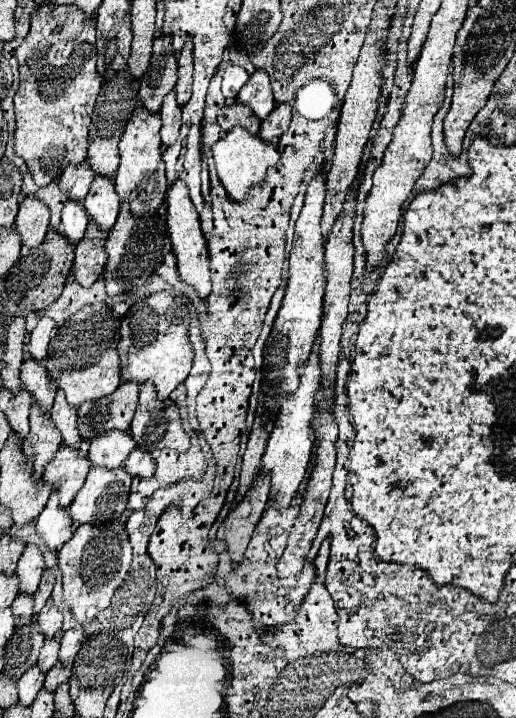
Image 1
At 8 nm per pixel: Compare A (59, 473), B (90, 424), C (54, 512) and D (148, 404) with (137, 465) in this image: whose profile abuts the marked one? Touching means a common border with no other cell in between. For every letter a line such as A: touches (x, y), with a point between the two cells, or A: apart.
A: apart
B: apart
C: apart
D: touches (143, 449)

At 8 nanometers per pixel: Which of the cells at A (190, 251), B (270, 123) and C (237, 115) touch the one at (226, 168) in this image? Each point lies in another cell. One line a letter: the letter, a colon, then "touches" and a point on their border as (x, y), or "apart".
A: apart
B: touches (266, 140)
C: touches (243, 126)

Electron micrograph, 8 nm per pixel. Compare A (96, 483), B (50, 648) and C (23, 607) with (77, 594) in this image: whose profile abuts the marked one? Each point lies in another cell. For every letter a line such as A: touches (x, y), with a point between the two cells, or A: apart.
A: touches (100, 524)
B: apart
C: apart

